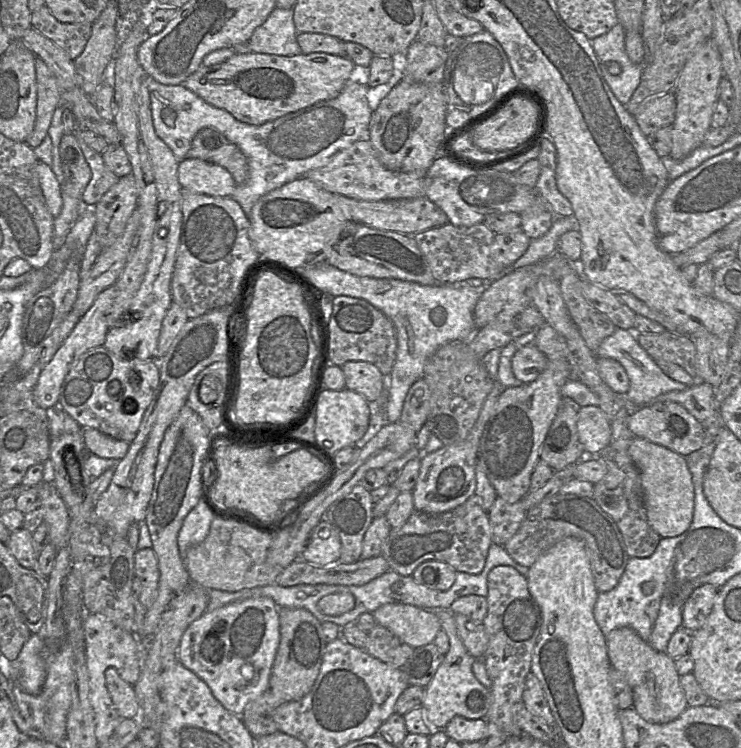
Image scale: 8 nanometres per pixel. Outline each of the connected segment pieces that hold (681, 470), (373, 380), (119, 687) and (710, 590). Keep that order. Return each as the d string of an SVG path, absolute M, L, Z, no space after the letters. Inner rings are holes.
M639 437L632 440L628 454L640 473L650 526L661 538L684 533L692 522L695 501L692 475L685 457Z
M349 361L341 366L346 389L361 394L368 403L374 403L384 388L384 376L378 368L365 361Z
M109 667L105 671L106 686L112 702L123 719L138 719L141 715L133 685L123 680L115 668Z
M712 584L695 589L683 606L681 627L690 633L699 630L712 611L718 591Z

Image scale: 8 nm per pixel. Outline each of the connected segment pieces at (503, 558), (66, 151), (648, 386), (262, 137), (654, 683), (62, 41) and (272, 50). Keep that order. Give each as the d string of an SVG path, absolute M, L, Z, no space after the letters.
M493 543L489 548L482 572L474 575L456 571L456 580L453 586L447 591L431 590L416 583L411 576L402 576L395 571L388 571L361 586L299 584L291 587L284 587L273 583L266 586L246 588L236 592L207 589L209 596L207 610L215 610L225 605L250 598L269 597L279 608L304 608L311 612L321 623L332 622L340 628L343 628L346 625L355 623L361 614L373 613L376 609L385 604L403 603L423 609L450 610L453 602L461 597L478 595L486 598L488 595L488 574L496 566L511 566L526 578L528 576L529 568L514 561L507 553L504 546Z
M74 133L63 135L59 151L64 182L60 184L62 210L59 216L54 218L55 250L64 245L67 235L82 215L85 207L82 196L92 177L90 166Z
M617 328L615 334L606 337L601 342L594 354L596 354L597 357L614 359L624 367L630 381L630 388L625 396L638 408L650 404L659 395L689 388L685 384L669 378L660 369L656 362L640 346L637 334L634 331Z
M152 77L146 78L150 92L153 126L159 138L171 149L178 162L186 158L187 152L197 132L203 128L214 128L234 143L246 156L249 165L249 178L245 184L236 185L232 198L236 200L246 216L250 217L254 204L264 195L305 176L309 171L326 165L340 150L348 148L354 142L366 138L373 110L367 98L369 87L349 80L340 94L330 100L289 113L262 125L249 125L235 119L229 112L205 102L195 93L180 85L164 85Z
M628 627L612 630L606 636L606 643L611 666L625 676L633 692L632 708L644 720L659 724L668 723L688 707L675 660L666 652L656 651Z
M46 5L31 13L31 27L62 48L75 60L84 50L92 32L93 23L61 23Z
M275 8L249 40L251 52L278 56L295 56L301 52L292 9Z

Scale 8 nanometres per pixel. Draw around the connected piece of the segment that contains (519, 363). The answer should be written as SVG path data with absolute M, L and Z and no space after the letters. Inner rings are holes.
M534 345L518 348L511 359L513 374L522 383L534 381L546 365L546 356Z

